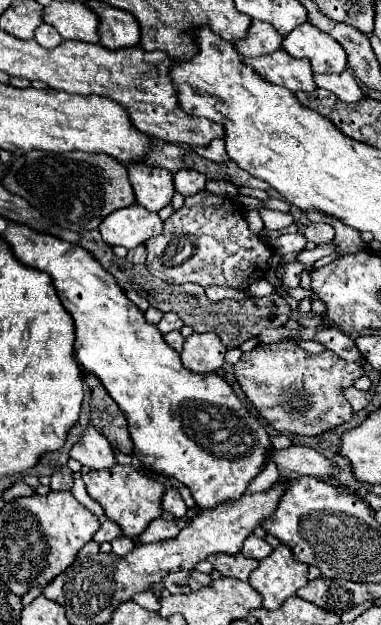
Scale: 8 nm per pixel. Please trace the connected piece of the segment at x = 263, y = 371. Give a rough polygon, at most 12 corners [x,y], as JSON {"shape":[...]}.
{"shape":[[294,340],[258,344],[234,376],[280,434],[352,418],[364,368]]}

